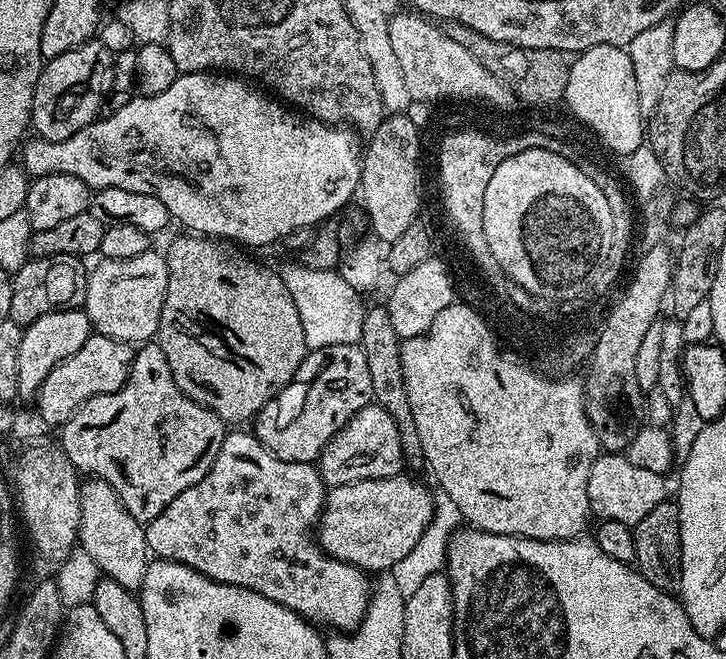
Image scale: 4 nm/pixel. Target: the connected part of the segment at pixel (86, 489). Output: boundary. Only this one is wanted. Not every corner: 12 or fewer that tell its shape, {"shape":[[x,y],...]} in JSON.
{"shape":[[105,480],[80,486],[79,547],[107,579],[139,589],[145,525]]}

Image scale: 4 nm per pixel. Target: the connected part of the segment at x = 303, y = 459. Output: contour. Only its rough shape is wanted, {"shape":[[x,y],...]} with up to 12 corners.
{"shape":[[359,344],[305,354],[254,417],[286,462],[312,464],[338,419],[373,403]]}

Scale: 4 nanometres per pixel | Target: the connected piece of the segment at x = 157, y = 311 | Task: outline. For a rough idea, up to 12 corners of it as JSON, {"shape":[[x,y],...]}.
{"shape":[[155,250],[91,265],[95,335],[143,346],[160,331],[168,262]]}

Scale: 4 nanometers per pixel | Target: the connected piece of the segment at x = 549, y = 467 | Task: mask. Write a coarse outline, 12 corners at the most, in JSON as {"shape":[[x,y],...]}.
{"shape":[[454,302],[400,345],[423,463],[481,532],[570,540],[586,390]]}

